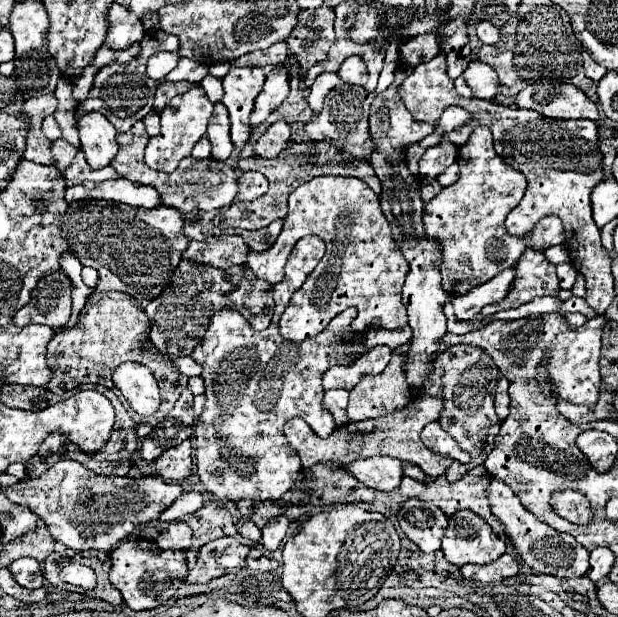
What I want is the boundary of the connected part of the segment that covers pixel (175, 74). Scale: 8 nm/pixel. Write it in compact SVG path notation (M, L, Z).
M179 58L179 64L171 70L169 80L201 82L205 74L207 74L207 66L205 66L205 64L197 64L195 60L185 60L185 58Z

